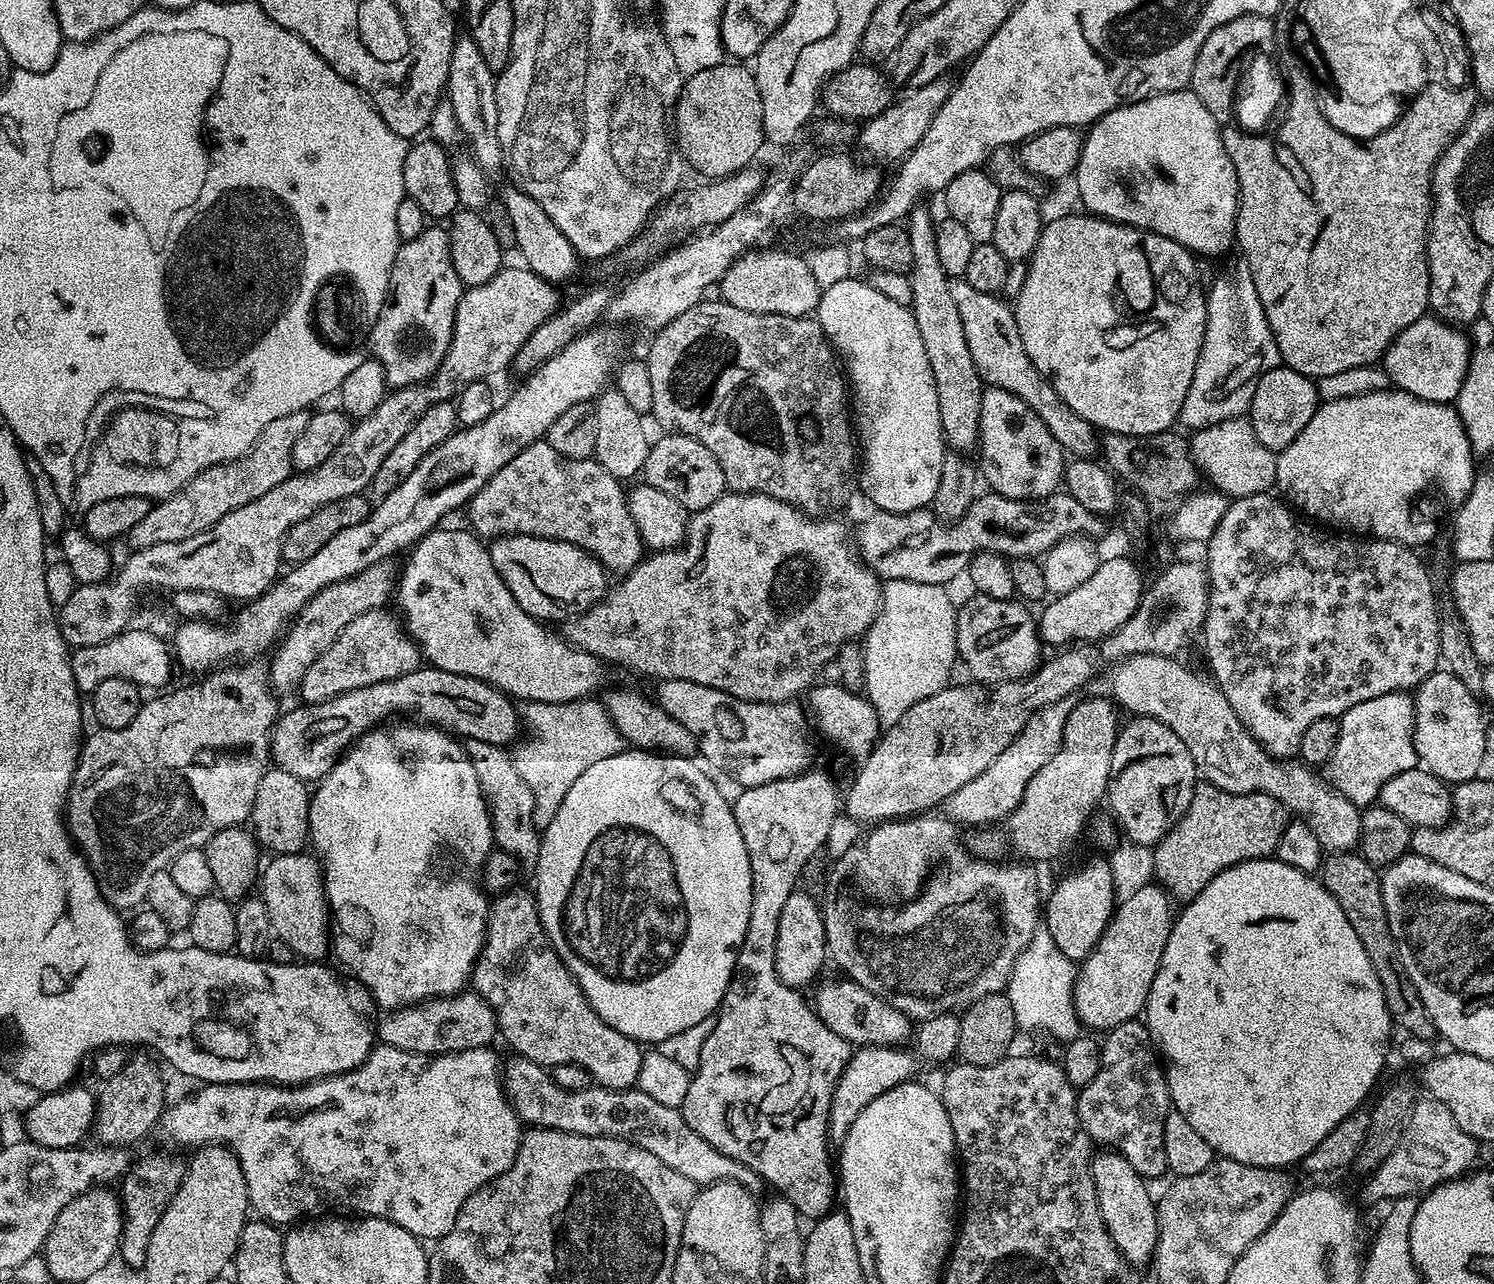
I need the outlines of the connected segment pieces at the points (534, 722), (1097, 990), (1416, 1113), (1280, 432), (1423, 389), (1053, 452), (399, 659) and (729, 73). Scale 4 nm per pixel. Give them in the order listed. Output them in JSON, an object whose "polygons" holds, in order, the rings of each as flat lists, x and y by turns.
{"polygons":[[[596,698,557,704,529,700,521,703,518,711,526,735,515,745,514,757,518,774,534,794,533,825,543,830,554,822,554,814,558,814,558,806,562,806,566,790,578,782,578,777,585,770,590,770,594,762,614,758,614,754,625,751,626,741,614,726,603,703]],[[1155,882,1148,883,1140,890,1135,891,1132,898,1119,902,1118,907,1111,915,1111,920,1105,926,1100,941,1079,965,1074,982,1072,997,1074,1010,1081,1025,1088,1030,1117,1028,1122,1022,1135,1020,1144,1011,1148,1002,1150,986,1154,982,1154,974,1158,974,1158,966,1162,962,1162,950,1166,950,1166,942,1170,938,1170,930,1174,919,1173,901,1167,891]],[[1431,1098,1417,1099,1396,1147,1382,1166,1367,1179,1364,1202,1370,1206,1382,1200,1391,1202,1406,1196,1427,1194,1439,1184,1467,1173,1476,1160,1476,1148,1477,1140,1458,1126,1455,1116,1446,1110,1446,1106,1442,1106,1442,1102]],[[1277,366,1260,376,1252,395,1252,406,1246,415,1254,426,1254,434,1258,434,1258,442,1262,442,1266,450,1279,454,1294,442,1294,438,1298,438,1298,434,1302,434,1302,430,1306,430,1306,422,1314,418,1321,403,1317,381,1311,376]],[[1426,314,1418,318,1418,322,1410,322,1398,338,1394,338,1392,345,1384,352,1382,367,1388,375,1391,387,1400,389,1401,392,1414,394,1414,398,1422,398,1426,402,1435,404,1452,404,1459,398,1463,380,1466,378,1468,363,1471,361,1474,351,1473,345,1468,345,1468,340,1463,336,1461,329,1455,324,1448,324,1445,320,1435,315]],[[985,387,982,394,982,418,978,445,978,468,987,487,999,496,1015,500,1041,500,1061,487,1066,467,1066,453,1046,430,1042,418,1001,388]],[[387,607,375,608,350,622,342,634,306,670,300,680,298,693,306,704,326,702,338,694,358,690,362,686,374,686,378,682,390,682,402,674,410,674,421,667,422,653,419,644,412,639,401,617]],[[725,62,718,66,710,66,710,70,698,70,698,74,687,77,684,87,680,89,680,97,676,100,674,109,674,139,679,147,680,155,684,157,689,169,697,168,704,178,719,178,733,176,738,170,749,167,752,160,760,152,760,147,765,147,764,127,762,126,762,94,758,94,758,82,751,67,743,68,740,62]]]}

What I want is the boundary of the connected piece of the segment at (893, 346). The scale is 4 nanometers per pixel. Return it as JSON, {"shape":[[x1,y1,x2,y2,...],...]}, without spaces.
{"shape":[[849,278,821,291,820,304,816,308,814,316,815,319,819,320,829,344,832,345,842,361,842,368,850,381,851,391,852,388,856,391,854,428,858,433,859,447,862,449,862,467,858,472,859,487,860,484,864,487,869,502,873,504,871,507,882,512,909,512,919,508,928,508,934,494,938,494,938,478,942,478,942,462,946,451,946,441,942,422,938,418,938,394,934,390,934,374,930,374,930,362,926,362,926,350,922,346,922,337,918,334,918,326,912,317,911,307,894,302,894,298,886,298,886,294,878,294,878,290,874,290,874,286,870,286,867,279]]}

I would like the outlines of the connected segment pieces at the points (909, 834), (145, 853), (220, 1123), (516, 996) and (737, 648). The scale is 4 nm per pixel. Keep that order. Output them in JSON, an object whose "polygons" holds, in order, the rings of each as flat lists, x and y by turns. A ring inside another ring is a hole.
{"polygons":[[[917,814,881,822,869,831,872,833,865,840,850,845,841,854,840,861,833,866,832,873,828,876,828,885,824,888,822,911,831,959,833,961,836,959,837,966,844,971,841,973,847,979,870,990,870,994,878,994,878,998,890,1002,890,1006,894,1006,894,1010,902,1010,902,1014,906,1014,913,1022,919,1022,943,1012,955,1013,957,1010,967,1008,969,1004,973,1004,975,1000,986,994,1004,992,1008,987,1008,979,1014,970,1014,962,1018,958,1018,954,1022,954,1022,950,1026,950,1030,938,1036,933,1036,929,1041,923,1041,889,1036,883,1035,871,1024,862,996,865,991,864,993,861,988,858,972,860,973,853,969,851,966,844,966,849,964,849,959,831,961,829,957,822,943,814]],[[252,660,249,664,220,668,217,672,210,673,205,680,198,681,197,684,188,684,185,688,176,688,173,692,167,692,153,695,156,696,153,700,145,699,138,710,138,718,134,718,130,726,122,726,122,730,97,727,96,733,89,740,87,737,76,760,76,772,72,775,72,785,68,791,66,805,68,835,72,837,77,849,84,853,84,859,87,860,92,873,96,875,96,884,100,887,100,893,117,910,132,907,135,909,143,905,148,898,150,878,154,878,154,874,165,871,172,860,178,858,178,854,182,854,182,850,204,848,216,832,243,825,251,817,254,794,258,794,258,782,270,764,270,741,272,729,276,727,278,711,276,712,275,698,277,697,268,679,268,664,265,661]],[[377,1043,372,1053,354,1070,337,1076,325,1076,322,1080,313,1080,311,1084,204,1084,186,1099,165,1107,160,1116,158,1133,160,1132,162,1139,173,1140,178,1147,188,1148,187,1150,202,1148,206,1144,223,1144,225,1148,229,1148,242,1166,251,1211,257,1217,277,1226,288,1226,305,1218,319,1217,321,1214,359,1214,389,1220,402,1226,402,1230,414,1234,421,1241,435,1242,448,1233,450,1226,454,1226,454,1218,458,1218,462,1202,466,1202,466,1198,470,1198,474,1190,510,1170,518,1154,522,1123,505,1099,500,1073,502,1060,492,1051,491,1047,471,1048,461,1052,448,1052,445,1056,422,1056,419,1052,407,1052,389,1044]],[[524,886,509,888,491,901,484,945,472,968,470,984,494,1010,499,1035,502,1040,504,1036,515,1055,524,1056,549,1070,559,1064,582,1066,582,1070,589,1072,602,1088,631,1088,635,1085,638,1070,642,1070,645,1049,637,1041,626,1038,626,1034,618,1034,618,1030,606,1026,606,1022,594,1014,578,982,566,970,544,932,535,895,529,889,527,892]],[[725,491,710,506,701,512,691,513,688,517,688,529,684,541,677,548,667,548,665,552,652,552,645,555,635,570,627,573,620,585,613,587,604,598,597,602,589,612,573,616,563,621,562,635,569,644,581,648,601,662,609,665,621,664,632,672,641,672,644,676,656,676,661,680,685,680,698,682,698,686,706,686,714,690,722,690,734,698,742,698,750,702,766,702,781,704,784,700,796,700,801,694,813,687,816,675,837,659,840,649,847,644,859,641,868,628,876,621,880,613,882,581,863,560,856,550,853,533,836,518,813,518,792,504,782,502,778,498,770,498,761,492]]]}

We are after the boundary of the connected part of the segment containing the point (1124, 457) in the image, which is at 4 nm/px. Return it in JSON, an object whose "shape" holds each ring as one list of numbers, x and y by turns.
{"shape":[[1169,430,1153,436,1127,436,1105,432,1102,436,1103,463,1113,476,1123,483,1125,480,1132,487,1129,489,1135,490,1149,501,1175,501,1183,498,1197,491,1196,483,1199,482,1201,473,1192,461,1189,441,1174,433,1175,431]]}

